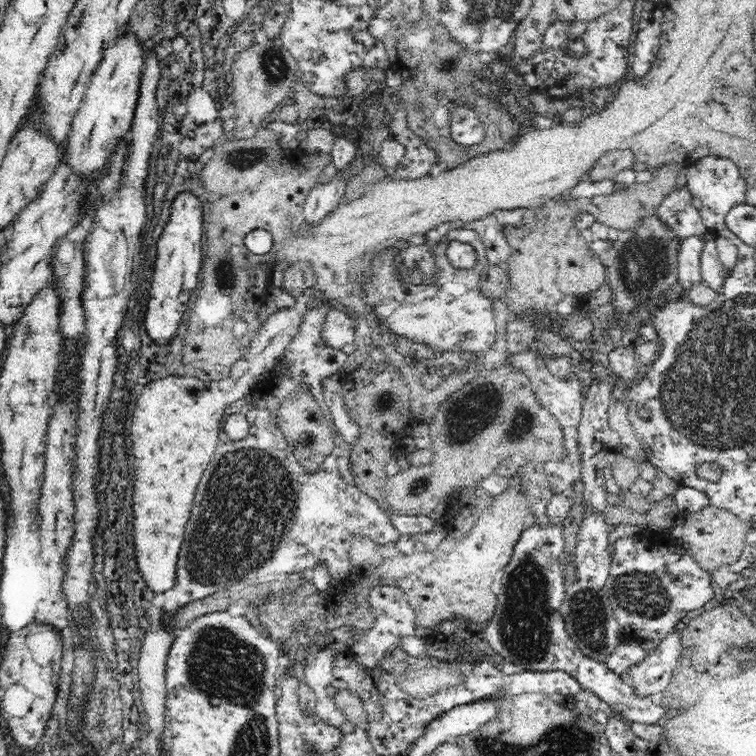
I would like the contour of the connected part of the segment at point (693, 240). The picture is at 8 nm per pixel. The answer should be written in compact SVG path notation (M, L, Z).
M690 236L681 240L677 250L677 276L684 288L703 279L703 248L702 238Z

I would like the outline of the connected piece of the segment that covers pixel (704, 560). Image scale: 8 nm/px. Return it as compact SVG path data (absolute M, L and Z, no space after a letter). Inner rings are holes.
M710 505L698 512L680 510L670 528L671 535L677 538L694 560L707 571L713 571L720 566L731 565L738 562L744 549L748 533L754 529L750 521L736 516L731 510Z

